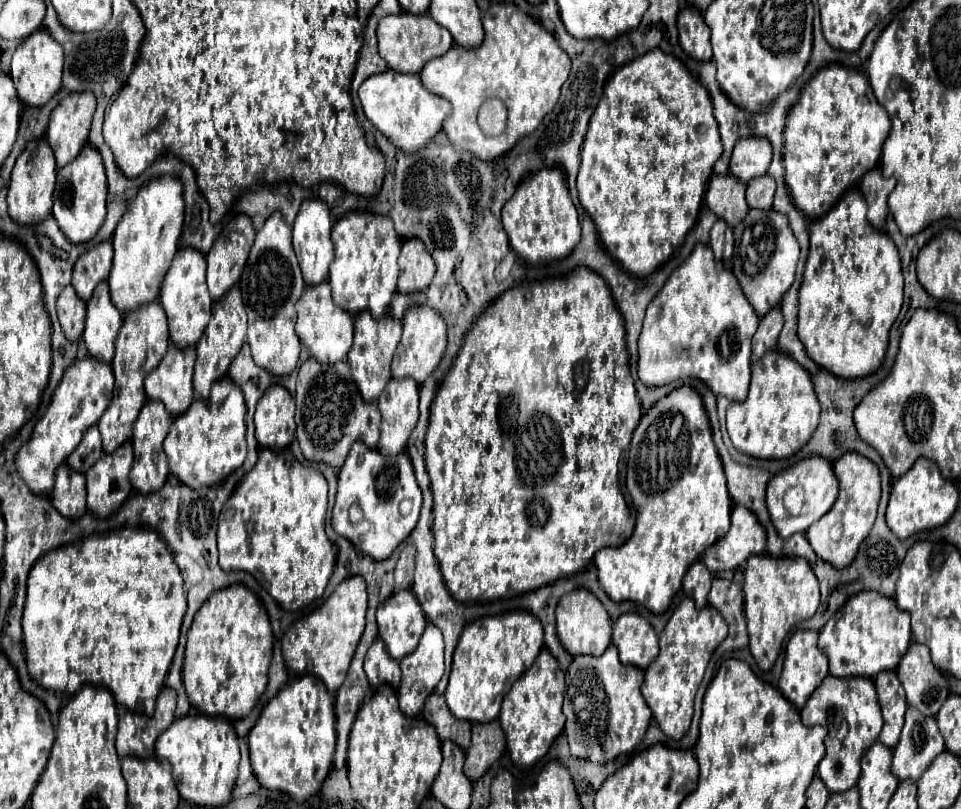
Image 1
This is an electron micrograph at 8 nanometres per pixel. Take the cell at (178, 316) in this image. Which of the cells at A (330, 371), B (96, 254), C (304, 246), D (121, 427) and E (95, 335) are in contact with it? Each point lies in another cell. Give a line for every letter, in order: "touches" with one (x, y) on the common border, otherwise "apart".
A: apart
B: apart
C: apart
D: touches (166, 319)
E: apart

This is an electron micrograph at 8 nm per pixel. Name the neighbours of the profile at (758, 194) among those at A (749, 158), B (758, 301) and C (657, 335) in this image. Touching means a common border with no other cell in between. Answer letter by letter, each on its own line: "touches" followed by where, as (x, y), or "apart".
A: touches (756, 177)
B: touches (760, 208)
C: apart

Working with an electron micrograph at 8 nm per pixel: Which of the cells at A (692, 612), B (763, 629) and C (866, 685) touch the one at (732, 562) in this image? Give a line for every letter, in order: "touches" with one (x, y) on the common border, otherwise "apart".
A: apart
B: touches (752, 555)
C: apart

